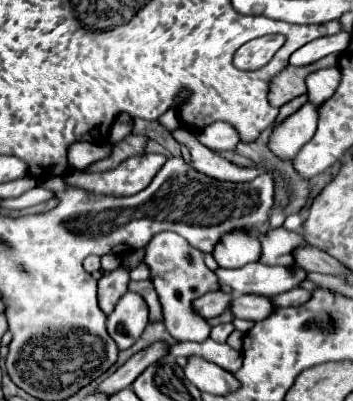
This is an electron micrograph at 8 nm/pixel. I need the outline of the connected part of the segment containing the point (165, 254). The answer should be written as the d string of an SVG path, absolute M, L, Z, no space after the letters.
M165 231L155 235L151 243L147 243L143 263L151 271L149 279L163 305L163 323L169 335L175 341L205 341L211 333L211 325L207 323L207 319L203 319L201 315L193 311L193 301L197 297L203 297L209 291L217 291L219 283L217 283L215 271L211 271L205 265L203 253L191 247L181 235L173 231Z

